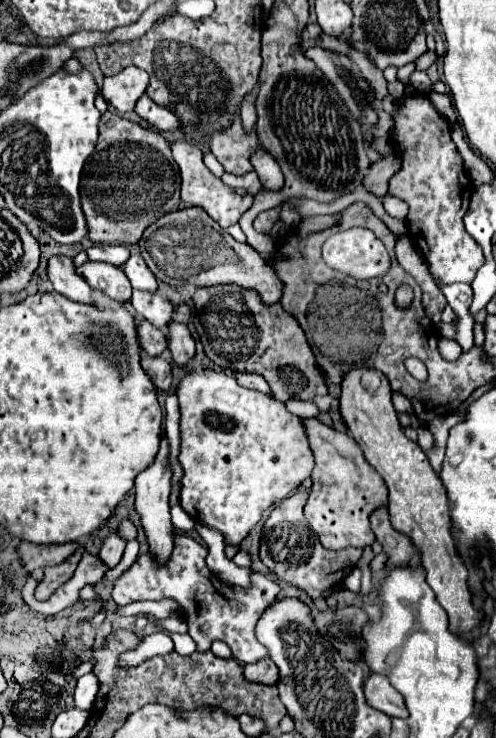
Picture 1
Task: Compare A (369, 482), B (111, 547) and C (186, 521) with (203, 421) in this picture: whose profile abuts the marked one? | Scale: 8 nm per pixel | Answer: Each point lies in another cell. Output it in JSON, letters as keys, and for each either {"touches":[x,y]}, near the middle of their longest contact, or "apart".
{"A":{"touches":[310,447]},"B":"apart","C":{"touches":[187,513]}}

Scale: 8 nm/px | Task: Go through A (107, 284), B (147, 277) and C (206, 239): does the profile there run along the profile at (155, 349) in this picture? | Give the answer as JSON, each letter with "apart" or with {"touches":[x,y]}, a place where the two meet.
{"A":"apart","B":"apart","C":"apart"}

